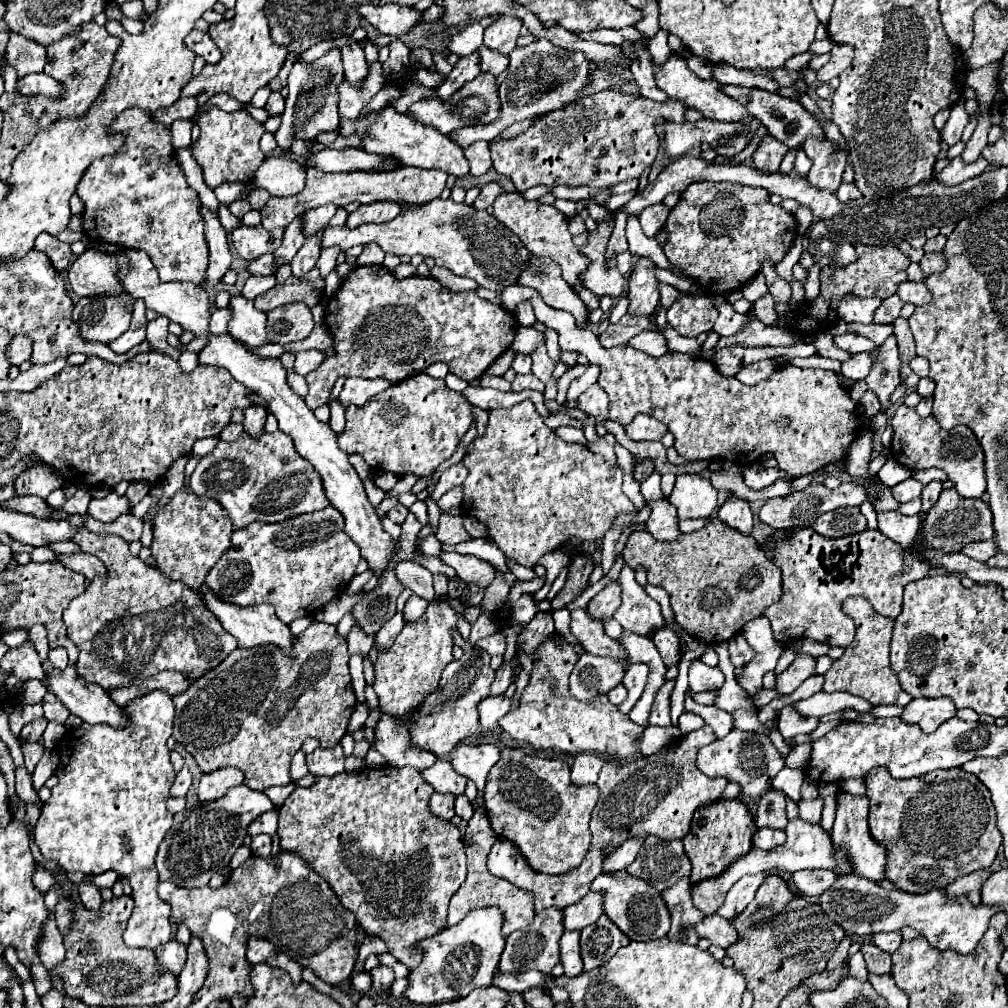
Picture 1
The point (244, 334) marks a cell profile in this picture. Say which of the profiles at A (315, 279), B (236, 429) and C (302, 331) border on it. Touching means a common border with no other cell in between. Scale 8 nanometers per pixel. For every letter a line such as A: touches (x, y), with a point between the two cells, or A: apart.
A: touches (258, 308)
B: apart
C: touches (267, 328)

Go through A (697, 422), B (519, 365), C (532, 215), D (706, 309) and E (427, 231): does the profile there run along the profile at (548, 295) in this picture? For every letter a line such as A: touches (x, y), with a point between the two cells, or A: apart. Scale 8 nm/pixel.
A: touches (553, 306)
B: apart
C: touches (563, 278)
D: apart
E: touches (524, 269)

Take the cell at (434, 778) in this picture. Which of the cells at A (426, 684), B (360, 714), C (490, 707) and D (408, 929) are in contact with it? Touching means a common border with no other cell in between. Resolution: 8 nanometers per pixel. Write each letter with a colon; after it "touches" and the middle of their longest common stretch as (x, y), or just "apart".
A: apart
B: apart
C: apart
D: touches (428, 782)

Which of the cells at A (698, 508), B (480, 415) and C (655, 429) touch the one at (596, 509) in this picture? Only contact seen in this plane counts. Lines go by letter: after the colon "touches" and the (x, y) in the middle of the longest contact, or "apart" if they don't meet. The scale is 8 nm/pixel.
A: apart
B: touches (486, 426)
C: apart

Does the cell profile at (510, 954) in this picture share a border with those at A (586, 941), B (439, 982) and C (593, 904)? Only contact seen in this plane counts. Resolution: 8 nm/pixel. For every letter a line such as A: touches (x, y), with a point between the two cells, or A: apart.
A: apart
B: touches (501, 953)
C: touches (561, 921)

